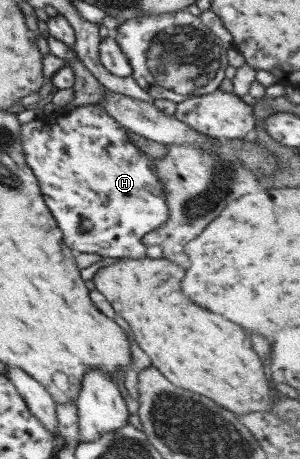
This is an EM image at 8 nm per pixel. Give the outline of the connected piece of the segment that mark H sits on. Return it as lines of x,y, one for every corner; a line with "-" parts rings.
86,104
85,106
70,109
65,114
64,117
58,119
58,123
52,116
47,116
43,117
44,119
33,119
33,121
22,124
19,127
26,165
33,172
43,201
61,230
63,243
70,250
75,249
79,253
94,253
101,255
102,258
143,259
145,257
145,249
140,245
141,238
143,235
163,225
168,218
168,206
166,199
164,199
164,191
160,184
160,179
158,179
156,171
152,167
152,163
150,163
150,157
147,157
133,146
129,136
125,133
125,129
121,128
115,120
109,117
100,105

